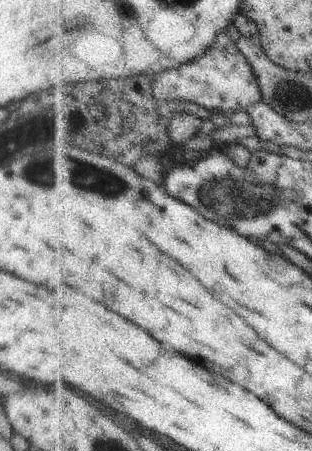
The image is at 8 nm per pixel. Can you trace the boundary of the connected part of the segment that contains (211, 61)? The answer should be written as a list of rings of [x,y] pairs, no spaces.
[[[222,33],[214,47],[197,60],[153,77],[153,92],[159,100],[195,103],[203,107],[204,113],[221,111],[229,118],[263,101],[253,65],[234,43],[230,33]]]

